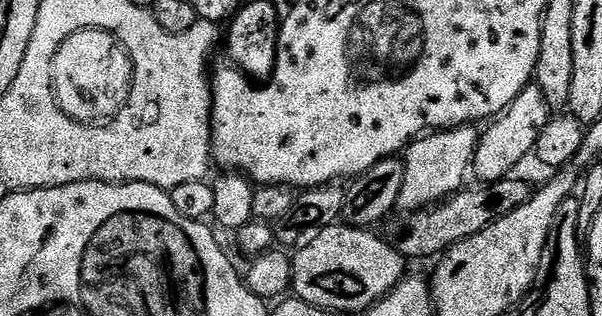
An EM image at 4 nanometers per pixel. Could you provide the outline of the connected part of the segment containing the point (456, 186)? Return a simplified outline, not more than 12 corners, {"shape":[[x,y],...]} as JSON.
{"shape":[[436,130],[405,151],[398,209],[459,193],[480,131]]}

